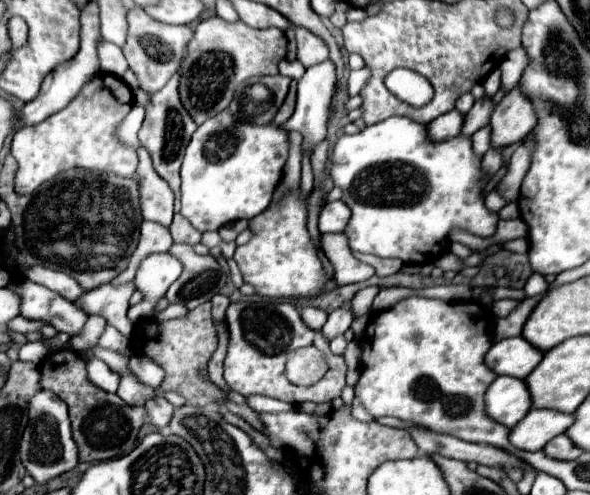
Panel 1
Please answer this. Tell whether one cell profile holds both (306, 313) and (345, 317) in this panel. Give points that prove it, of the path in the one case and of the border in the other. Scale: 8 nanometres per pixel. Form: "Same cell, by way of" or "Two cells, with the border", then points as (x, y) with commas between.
Two cells, with the border (320, 331), (320, 329), (325, 325), (325, 322), (327, 321), (328, 313)

